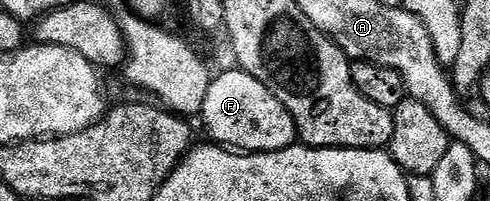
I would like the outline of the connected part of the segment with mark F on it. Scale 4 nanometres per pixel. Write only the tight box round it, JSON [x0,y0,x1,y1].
[200,68,298,152]

